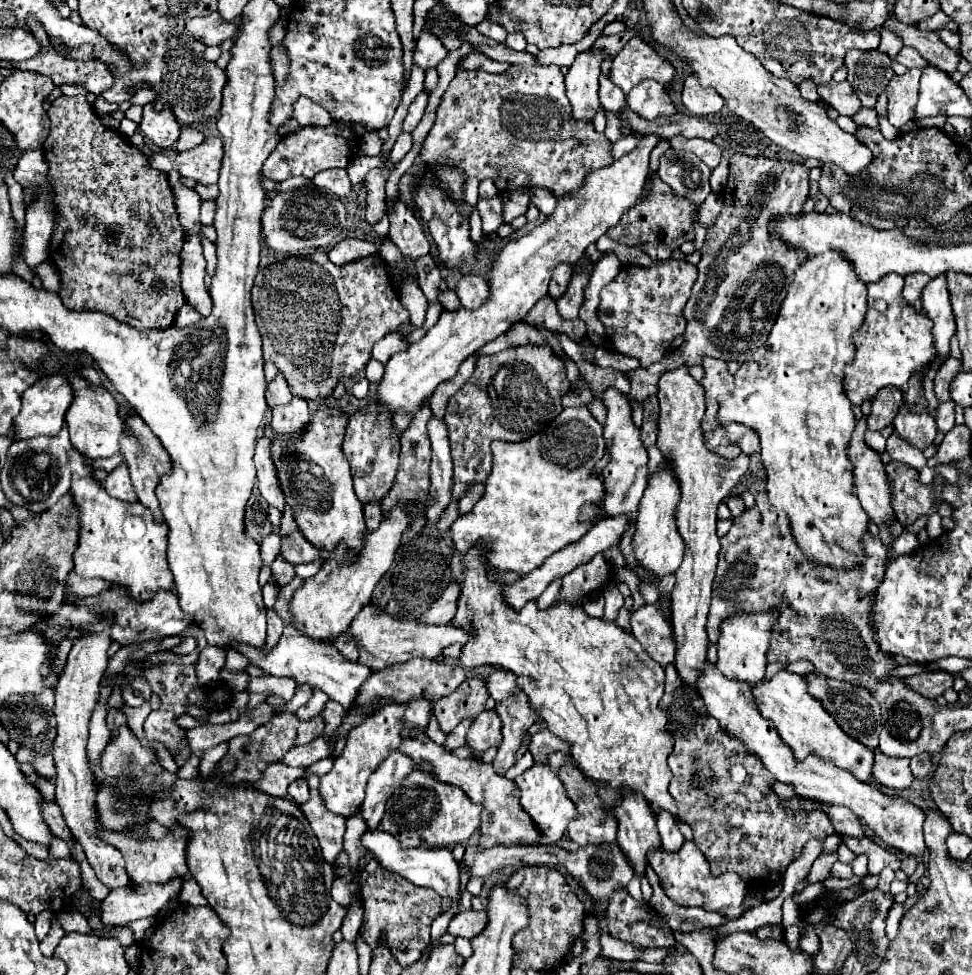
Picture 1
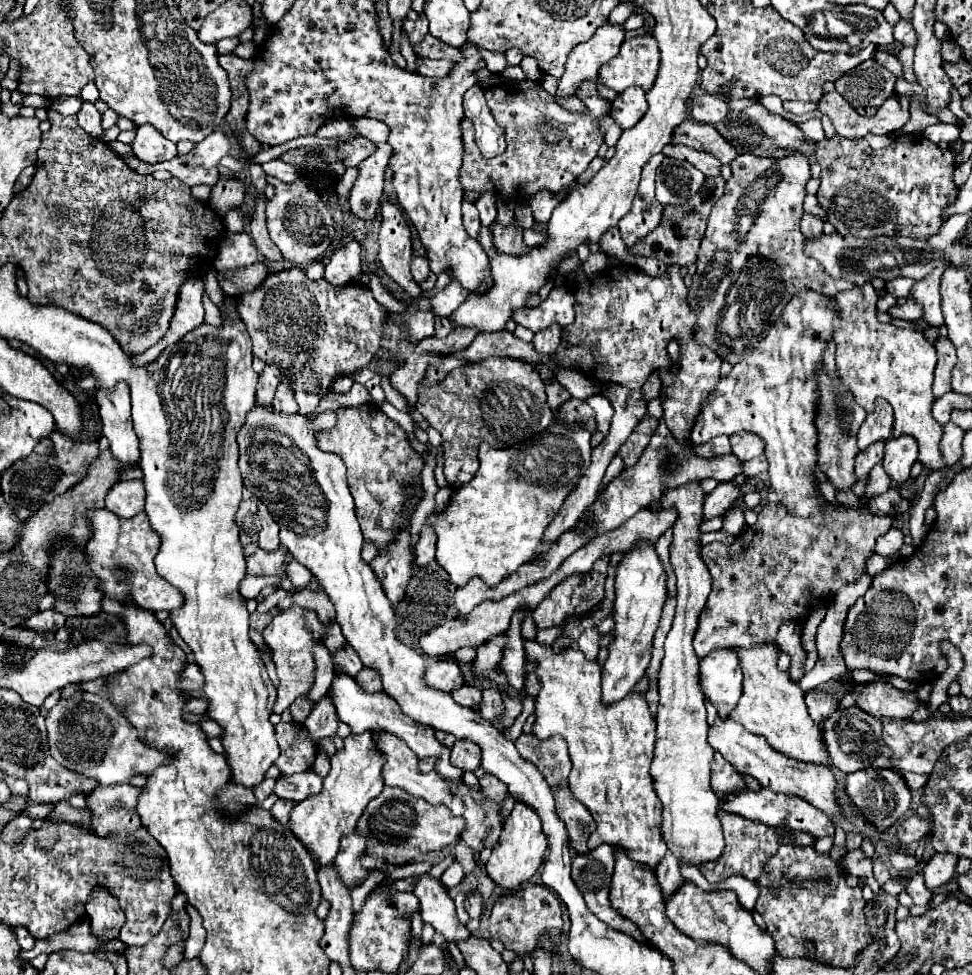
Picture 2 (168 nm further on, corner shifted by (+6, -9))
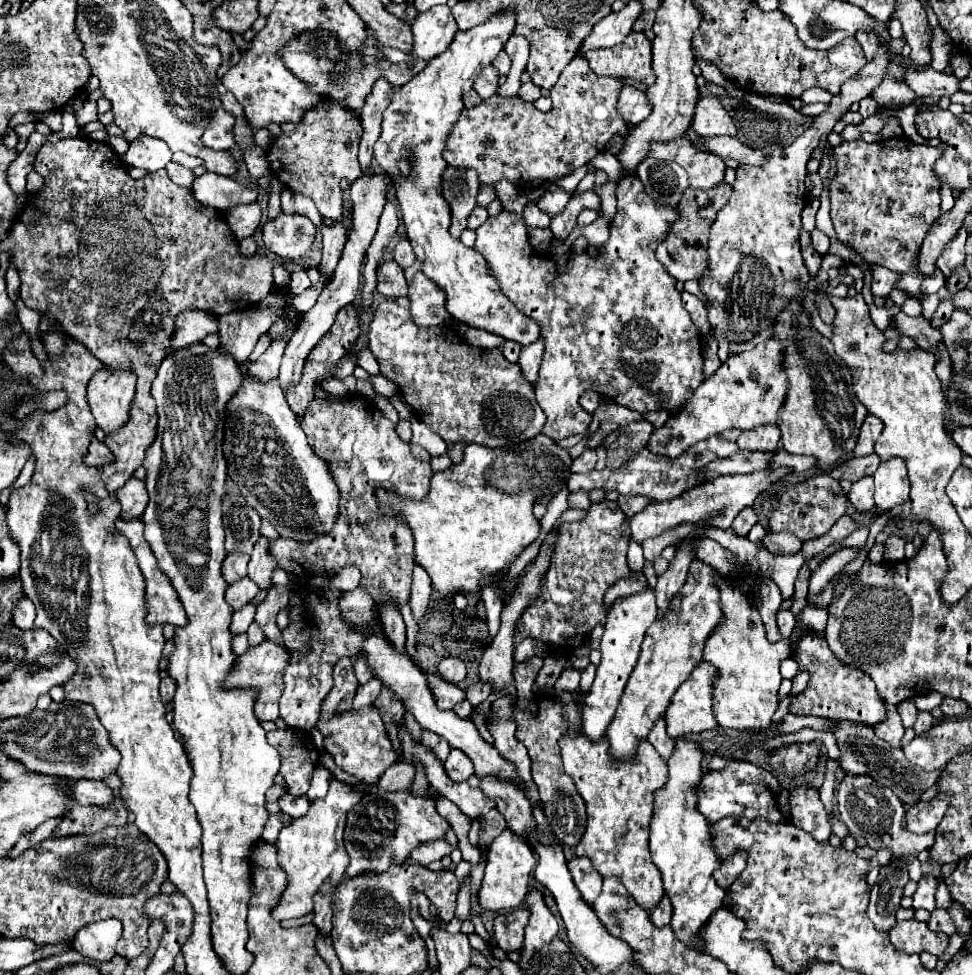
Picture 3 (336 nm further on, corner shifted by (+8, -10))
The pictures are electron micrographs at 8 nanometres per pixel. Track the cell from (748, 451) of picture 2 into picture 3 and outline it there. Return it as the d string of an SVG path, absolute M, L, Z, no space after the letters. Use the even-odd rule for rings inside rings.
M766 425L766 427L758 427L752 431L744 431L740 433L736 445L742 451L776 451L778 449L778 441L780 441L780 429L776 425Z

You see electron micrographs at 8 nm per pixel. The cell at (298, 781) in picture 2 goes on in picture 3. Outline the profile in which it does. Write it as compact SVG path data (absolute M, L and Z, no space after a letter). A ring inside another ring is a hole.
M284 789L282 797L278 799L278 805L290 817L300 817L310 809L310 801L306 795L292 795L288 789Z

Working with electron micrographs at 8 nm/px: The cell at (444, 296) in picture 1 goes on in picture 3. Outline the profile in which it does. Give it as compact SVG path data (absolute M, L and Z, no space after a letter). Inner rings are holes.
M384 261L378 267L378 293L386 297L402 297L408 293L408 281L404 277L404 271L396 261Z

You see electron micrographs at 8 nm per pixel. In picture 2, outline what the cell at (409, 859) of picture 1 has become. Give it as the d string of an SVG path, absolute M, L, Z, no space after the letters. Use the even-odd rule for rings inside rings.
M430 874L420 876L414 886L414 894L420 900L420 916L424 924L430 924L436 934L442 934L446 944L466 940L470 932L458 922L454 902L448 898L448 890Z

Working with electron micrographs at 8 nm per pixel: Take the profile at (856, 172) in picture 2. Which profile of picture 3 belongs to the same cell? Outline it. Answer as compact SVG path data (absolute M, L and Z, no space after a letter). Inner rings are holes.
M908 137L882 139L878 143L866 143L862 139L842 143L834 147L836 173L830 183L832 223L838 239L860 251L868 263L888 267L896 273L908 273L914 267L922 239L928 227L940 217L940 179L934 173L936 161L944 155L944 143L936 147L916 145Z

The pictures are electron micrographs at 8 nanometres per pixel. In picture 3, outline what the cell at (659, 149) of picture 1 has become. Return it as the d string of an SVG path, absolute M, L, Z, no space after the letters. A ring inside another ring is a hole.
M634 175L624 177L618 183L616 199L618 211L610 225L610 239L600 249L596 259L574 253L536 253L528 243L528 227L518 213L502 211L498 217L488 217L488 221L476 229L478 239L474 249L488 261L488 267L500 283L502 293L524 315L540 323L546 351L534 391L538 405L548 417L542 433L554 441L584 433L588 429L592 415L579 404L580 393L584 391L596 391L640 413L666 409L670 415L674 415L690 401L692 393L706 379L698 331L684 309L678 289L674 287L674 277L654 257L658 241L664 241L664 235L676 221L678 211L660 207L656 201L652 201L652 197L646 195L644 185L640 185L640 179Z

